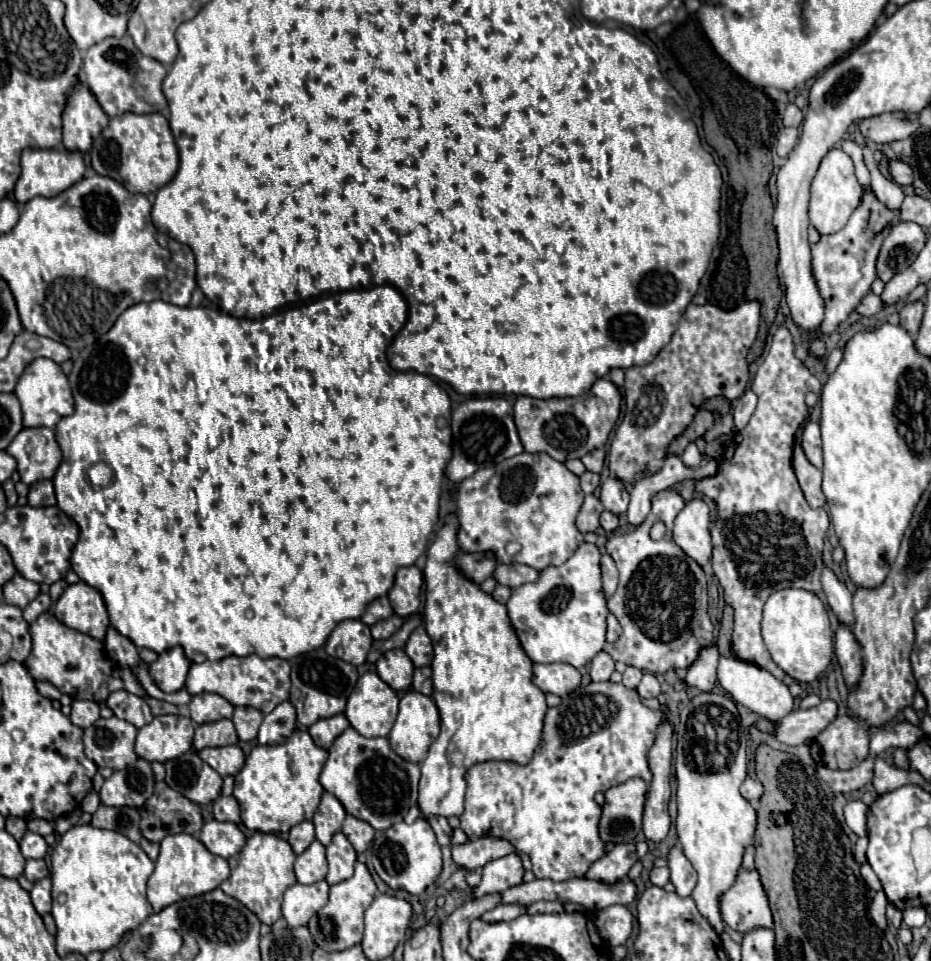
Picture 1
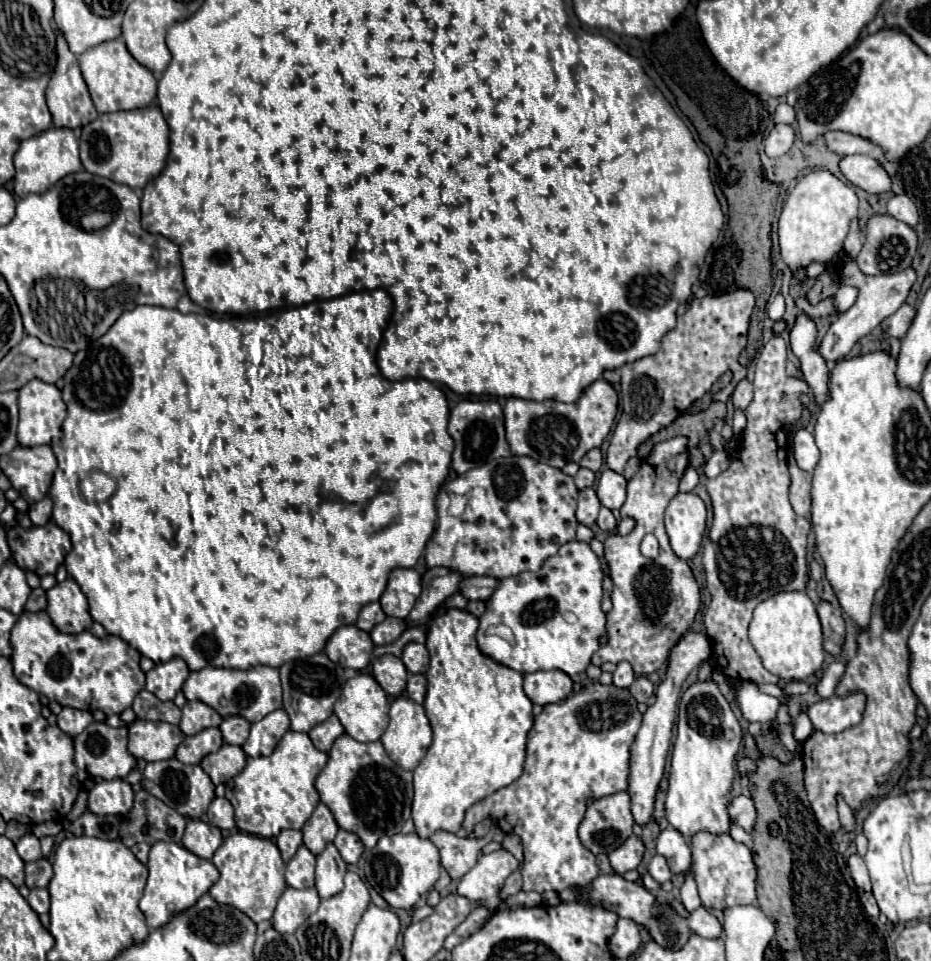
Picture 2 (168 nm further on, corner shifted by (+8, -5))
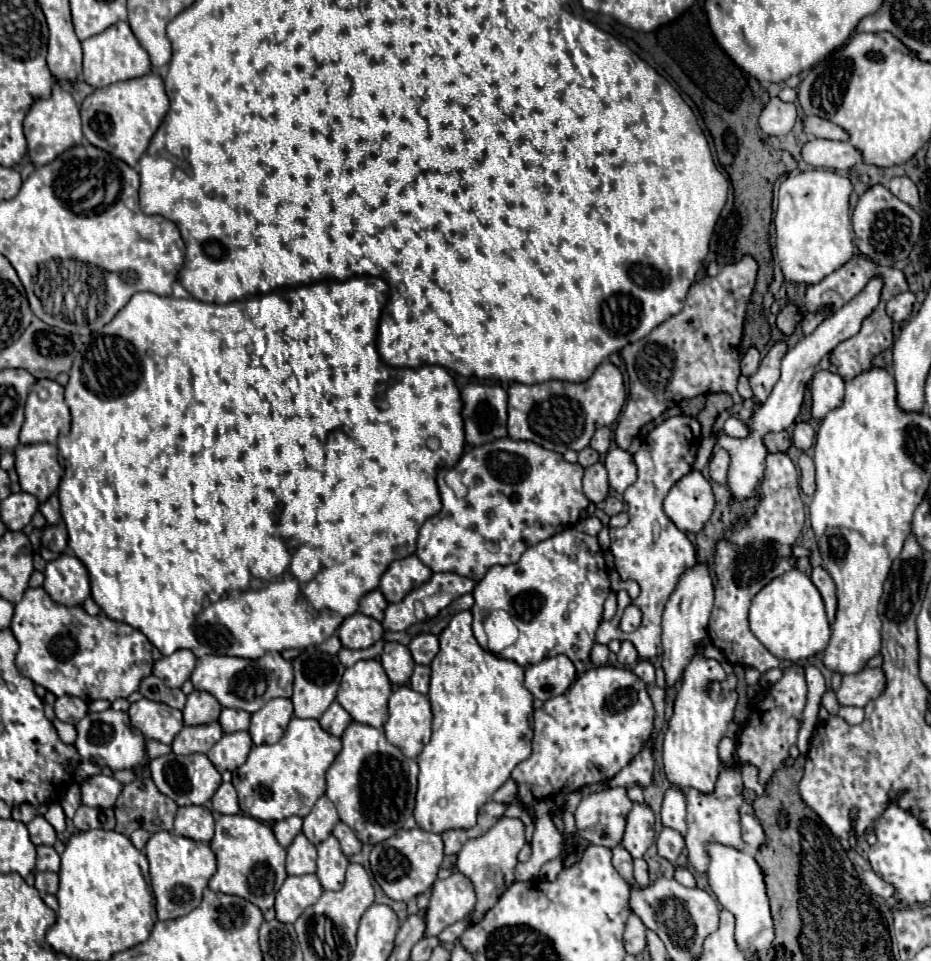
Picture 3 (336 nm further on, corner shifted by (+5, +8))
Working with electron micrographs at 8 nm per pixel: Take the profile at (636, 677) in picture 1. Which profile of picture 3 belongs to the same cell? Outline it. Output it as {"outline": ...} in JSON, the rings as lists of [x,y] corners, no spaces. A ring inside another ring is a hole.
{"outline":[[[622,642],[622,648],[620,648],[620,652],[618,652],[618,662],[620,662],[622,666],[626,666],[626,668],[636,666],[636,662],[638,662],[638,652],[636,652],[636,648],[634,648],[632,642]]]}

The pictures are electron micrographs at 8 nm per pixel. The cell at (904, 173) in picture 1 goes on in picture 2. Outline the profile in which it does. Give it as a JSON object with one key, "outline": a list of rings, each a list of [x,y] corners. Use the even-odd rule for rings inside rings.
{"outline":[[[849,155],[841,159],[843,175],[857,187],[869,193],[887,193],[891,191],[891,177],[883,165],[869,155]]]}

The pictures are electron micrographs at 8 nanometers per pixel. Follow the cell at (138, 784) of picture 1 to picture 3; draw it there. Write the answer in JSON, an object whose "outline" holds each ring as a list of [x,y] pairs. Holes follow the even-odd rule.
{"outline":[[[90,776],[80,784],[80,792],[82,792],[82,804],[84,806],[92,806],[92,808],[112,808],[118,794],[122,790],[122,784],[112,778],[112,776]]]}

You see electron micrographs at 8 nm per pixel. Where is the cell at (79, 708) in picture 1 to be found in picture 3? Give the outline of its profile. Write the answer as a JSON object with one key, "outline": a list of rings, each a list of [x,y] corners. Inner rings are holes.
{"outline":[[[60,696],[54,702],[54,712],[58,720],[76,724],[80,718],[84,718],[84,714],[88,714],[88,704],[76,696]]]}

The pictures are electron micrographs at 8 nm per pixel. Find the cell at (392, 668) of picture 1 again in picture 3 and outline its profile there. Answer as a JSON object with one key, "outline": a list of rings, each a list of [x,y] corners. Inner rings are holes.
{"outline":[[[386,642],[380,660],[382,660],[382,666],[384,666],[390,682],[408,684],[412,670],[414,670],[414,660],[412,660],[408,646],[398,644],[398,642]]]}

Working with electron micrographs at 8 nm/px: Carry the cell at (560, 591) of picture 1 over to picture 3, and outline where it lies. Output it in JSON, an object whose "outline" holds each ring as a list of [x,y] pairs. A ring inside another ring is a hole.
{"outline":[[[568,528],[534,544],[522,554],[518,564],[492,566],[472,594],[472,630],[482,648],[488,648],[484,616],[492,610],[506,610],[520,636],[512,648],[504,648],[498,654],[500,658],[514,660],[520,666],[536,664],[550,654],[588,660],[596,628],[602,622],[604,600],[610,594],[610,580],[598,540],[578,528]]]}

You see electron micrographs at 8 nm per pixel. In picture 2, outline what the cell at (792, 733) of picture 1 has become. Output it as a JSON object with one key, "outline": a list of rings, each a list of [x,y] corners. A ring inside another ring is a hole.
{"outline":[[[853,693],[845,699],[841,697],[821,699],[819,703],[807,709],[807,715],[815,731],[839,733],[861,721],[863,707],[865,707],[865,697],[861,693]]]}

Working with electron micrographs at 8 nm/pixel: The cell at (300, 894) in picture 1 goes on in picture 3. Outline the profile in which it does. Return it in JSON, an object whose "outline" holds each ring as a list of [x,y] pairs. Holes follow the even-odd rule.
{"outline":[[[304,874],[304,876],[288,876],[282,884],[282,888],[276,892],[276,918],[280,922],[294,924],[296,918],[316,902],[322,894],[320,880],[316,874]]]}

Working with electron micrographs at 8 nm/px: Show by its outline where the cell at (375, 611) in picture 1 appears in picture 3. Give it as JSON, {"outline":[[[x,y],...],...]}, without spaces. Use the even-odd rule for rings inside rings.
{"outline":[[[372,590],[360,600],[360,612],[370,616],[370,618],[376,618],[376,620],[384,618],[384,608],[386,606],[388,606],[388,602],[384,600],[380,590]]]}

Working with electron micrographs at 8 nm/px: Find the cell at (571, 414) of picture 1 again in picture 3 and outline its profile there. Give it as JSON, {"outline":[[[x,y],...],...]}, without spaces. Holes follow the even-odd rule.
{"outline":[[[608,360],[602,362],[594,370],[592,378],[588,378],[586,382],[578,382],[578,384],[550,380],[550,382],[526,386],[526,384],[514,382],[508,388],[508,436],[512,440],[532,440],[532,442],[536,442],[548,450],[560,452],[560,454],[564,454],[568,448],[578,452],[590,444],[590,438],[598,428],[610,426],[618,418],[624,402],[626,402],[626,388],[624,388],[622,372]]]}

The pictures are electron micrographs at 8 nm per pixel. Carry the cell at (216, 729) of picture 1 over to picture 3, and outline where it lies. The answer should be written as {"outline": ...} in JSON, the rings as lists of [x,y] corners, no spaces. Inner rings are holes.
{"outline":[[[218,722],[204,726],[184,726],[172,742],[172,752],[174,754],[208,752],[220,738],[222,738],[222,728]]]}

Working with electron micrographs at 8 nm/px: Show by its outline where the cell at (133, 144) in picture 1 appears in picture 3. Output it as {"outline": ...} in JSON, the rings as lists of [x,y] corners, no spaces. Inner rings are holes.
{"outline":[[[148,72],[140,78],[120,80],[110,86],[94,90],[82,104],[82,132],[84,138],[102,150],[108,150],[112,156],[124,160],[130,166],[136,166],[140,154],[148,148],[156,126],[160,126],[164,114],[168,112],[168,96],[164,90],[164,80]]]}

